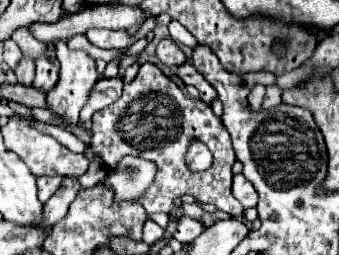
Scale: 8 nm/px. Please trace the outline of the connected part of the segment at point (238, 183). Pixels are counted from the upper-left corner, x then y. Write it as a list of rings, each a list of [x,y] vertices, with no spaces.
[[[236,174],[236,176],[234,176],[232,192],[234,192],[234,198],[236,198],[244,208],[252,208],[252,206],[258,204],[258,194],[256,194],[252,182],[248,182],[248,180],[244,178],[244,174]]]

